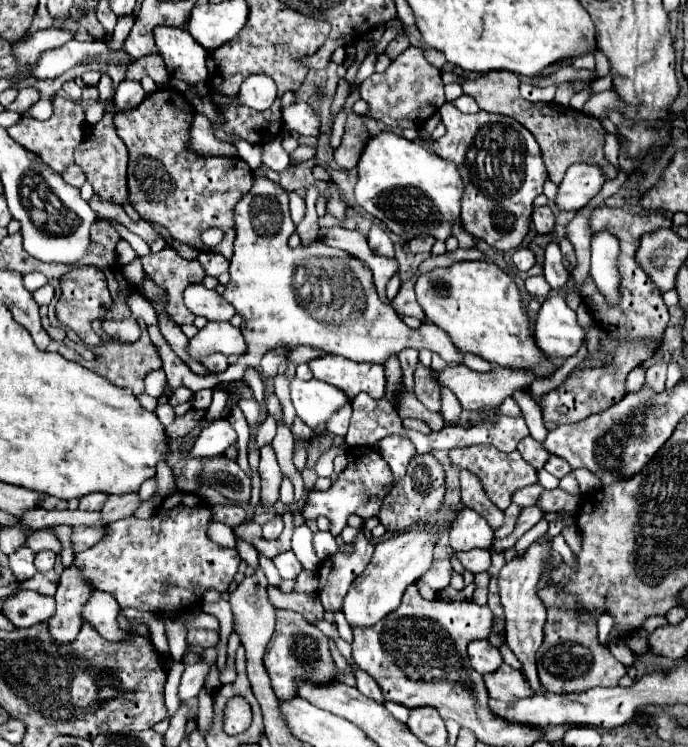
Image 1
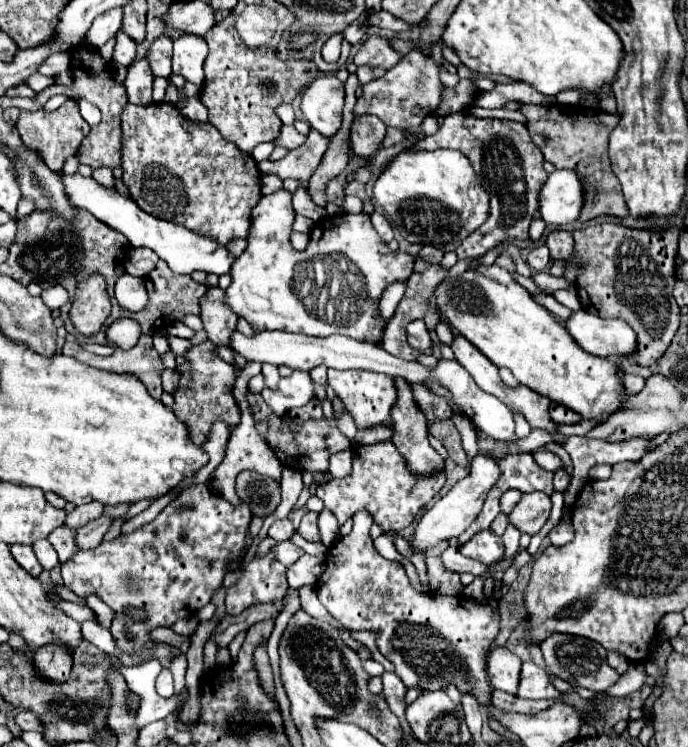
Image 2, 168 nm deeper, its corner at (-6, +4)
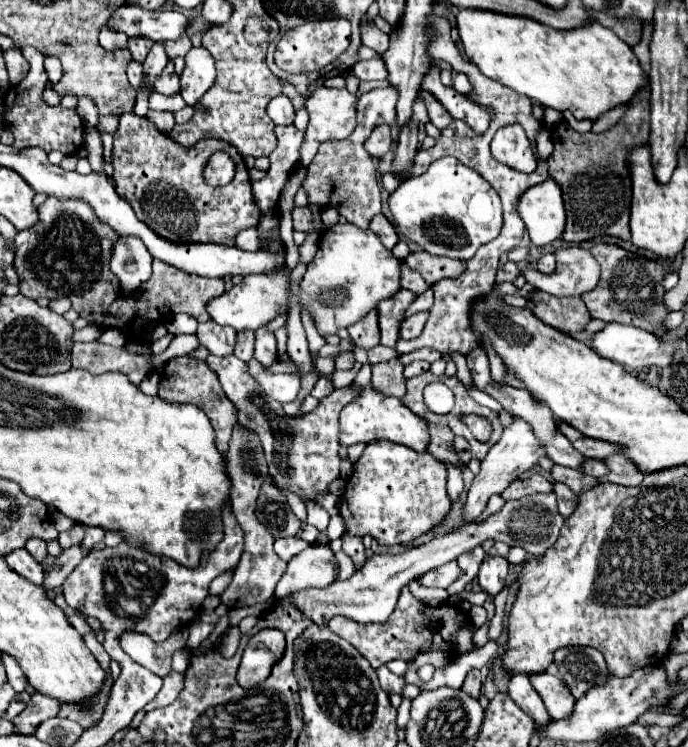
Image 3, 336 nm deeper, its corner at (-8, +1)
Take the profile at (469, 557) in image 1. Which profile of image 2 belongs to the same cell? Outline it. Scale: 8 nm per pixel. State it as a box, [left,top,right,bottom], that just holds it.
[442,546,488,576]

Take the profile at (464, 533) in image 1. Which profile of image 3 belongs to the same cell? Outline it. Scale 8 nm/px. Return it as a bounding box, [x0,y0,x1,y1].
[478,557,508,597]

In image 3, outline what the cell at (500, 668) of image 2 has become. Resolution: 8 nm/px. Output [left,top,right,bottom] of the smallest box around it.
[508,675,552,729]

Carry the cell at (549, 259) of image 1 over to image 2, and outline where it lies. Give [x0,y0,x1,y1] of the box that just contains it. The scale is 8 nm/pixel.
[566,310,636,356]

